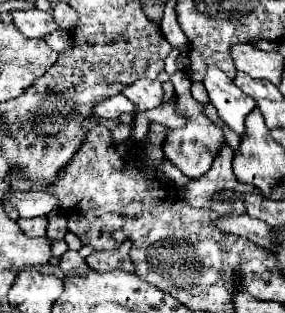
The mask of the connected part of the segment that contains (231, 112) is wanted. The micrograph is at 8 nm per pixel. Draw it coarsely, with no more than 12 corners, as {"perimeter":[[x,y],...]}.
{"perimeter":[[209,66],[203,78],[219,118],[243,136],[255,100]]}

